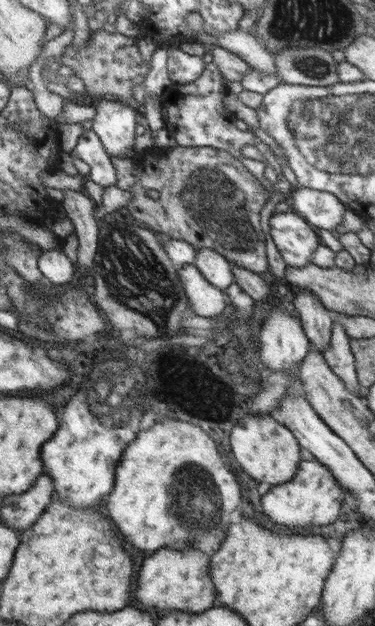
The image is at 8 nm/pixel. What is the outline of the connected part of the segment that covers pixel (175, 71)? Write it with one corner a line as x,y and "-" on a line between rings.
175,48
168,52
167,72
174,85
194,82
203,74
207,66
203,57
190,55

